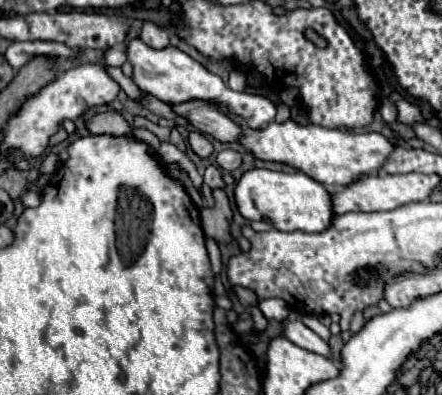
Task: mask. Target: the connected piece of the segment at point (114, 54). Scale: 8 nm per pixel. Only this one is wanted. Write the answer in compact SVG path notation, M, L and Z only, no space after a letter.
M112 47L112 49L108 49L106 51L106 65L110 65L110 67L122 67L124 63L126 63L126 51L124 51L124 47Z

